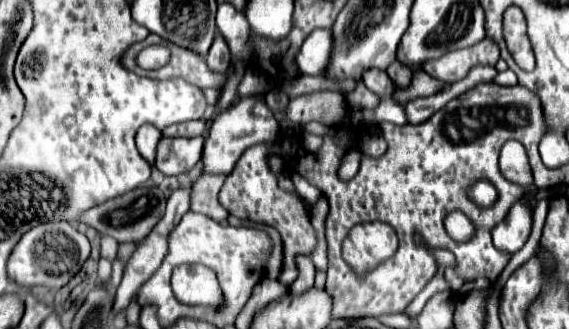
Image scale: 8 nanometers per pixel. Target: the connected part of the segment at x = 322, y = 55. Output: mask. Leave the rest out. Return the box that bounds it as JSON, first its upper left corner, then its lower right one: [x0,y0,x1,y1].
[296,30,332,76]

